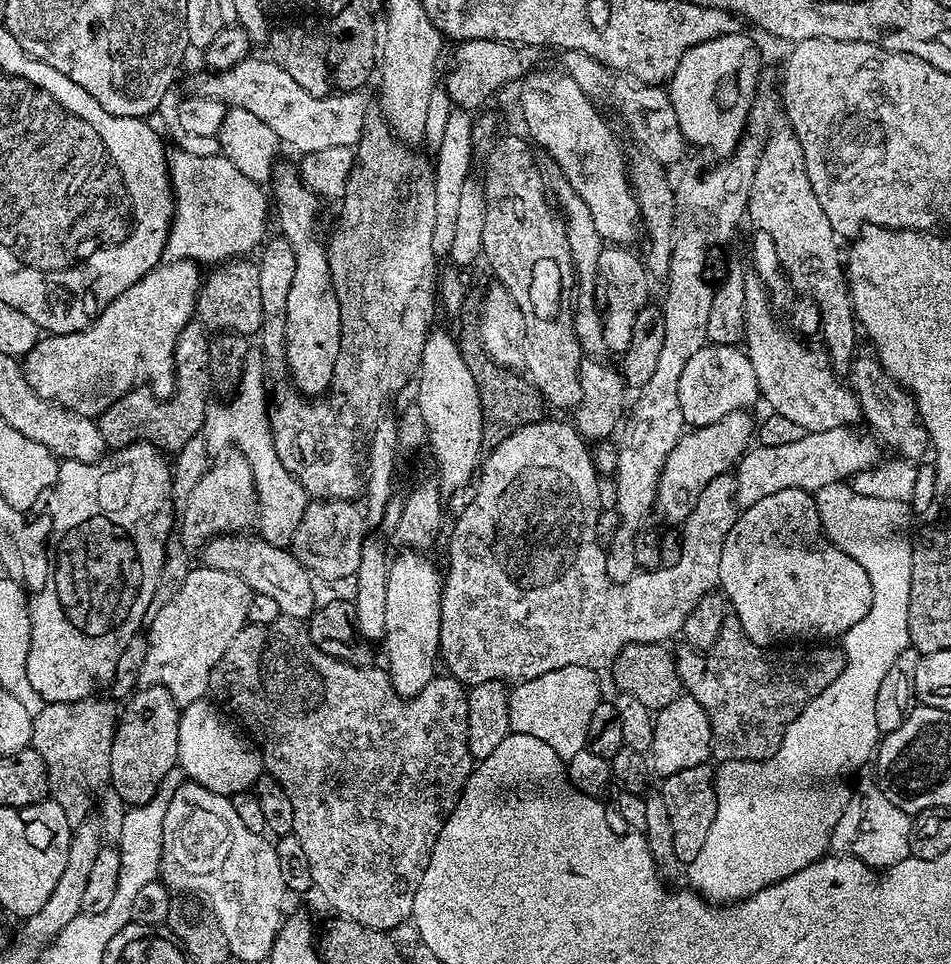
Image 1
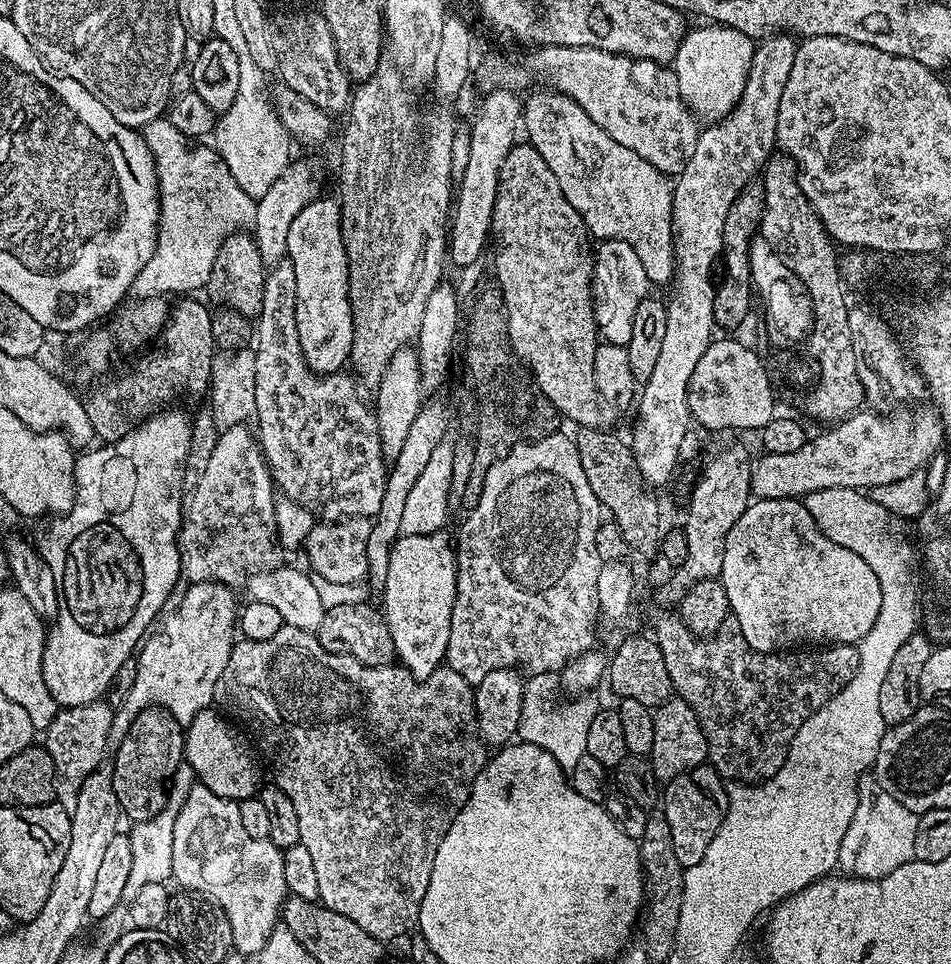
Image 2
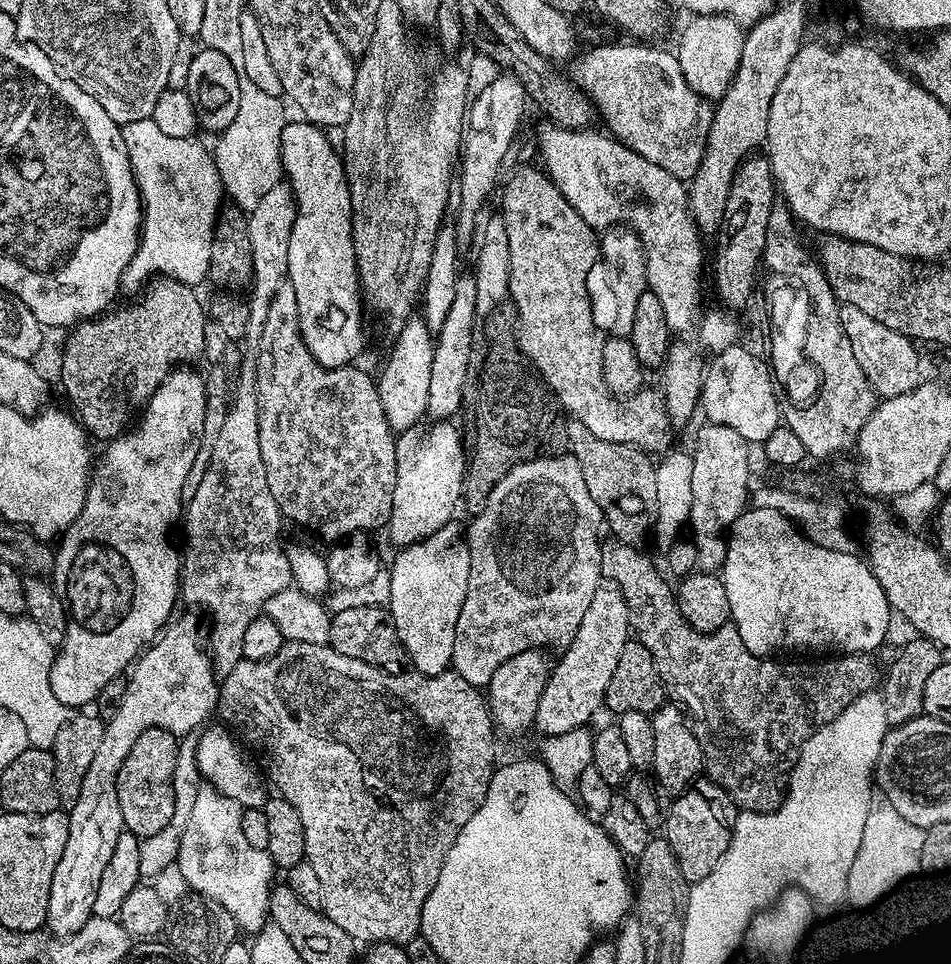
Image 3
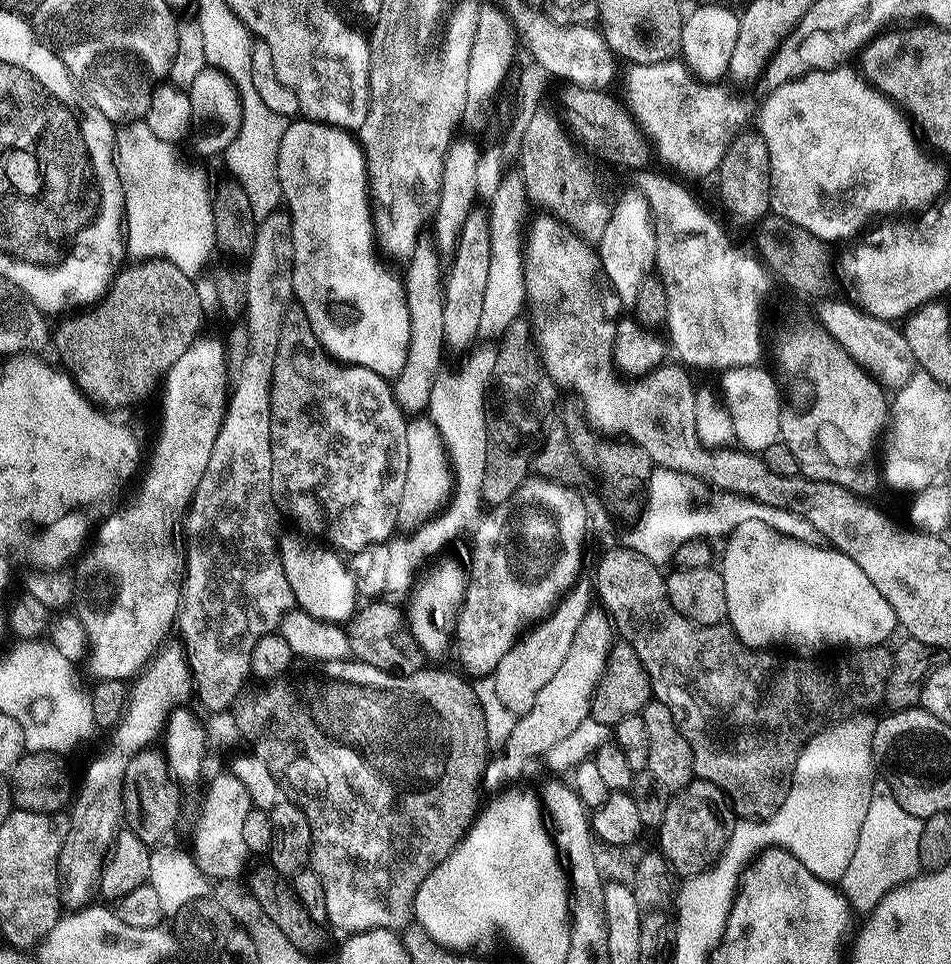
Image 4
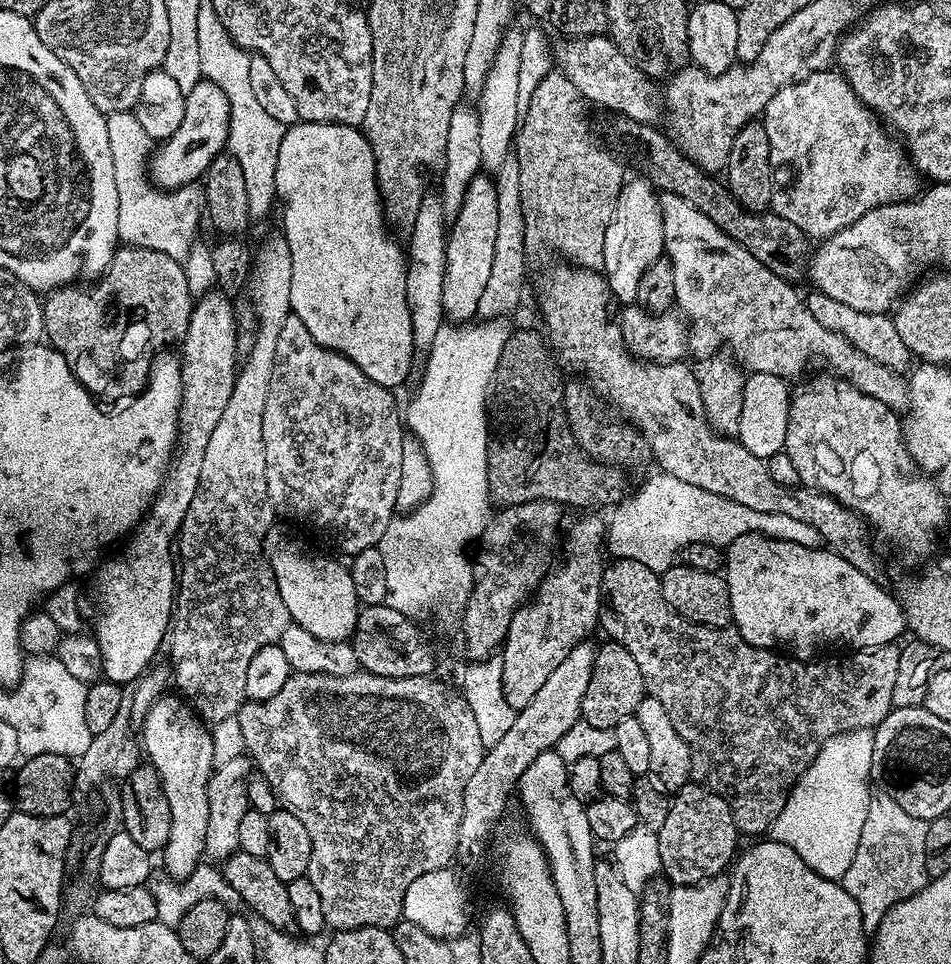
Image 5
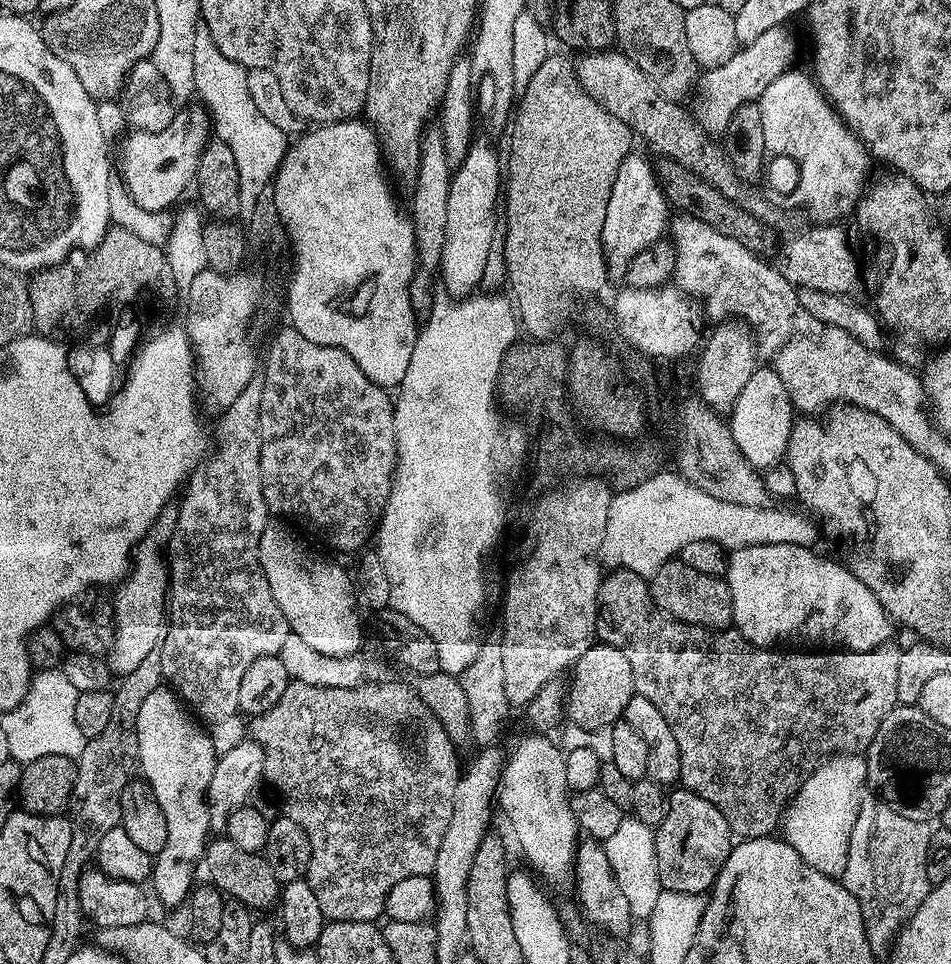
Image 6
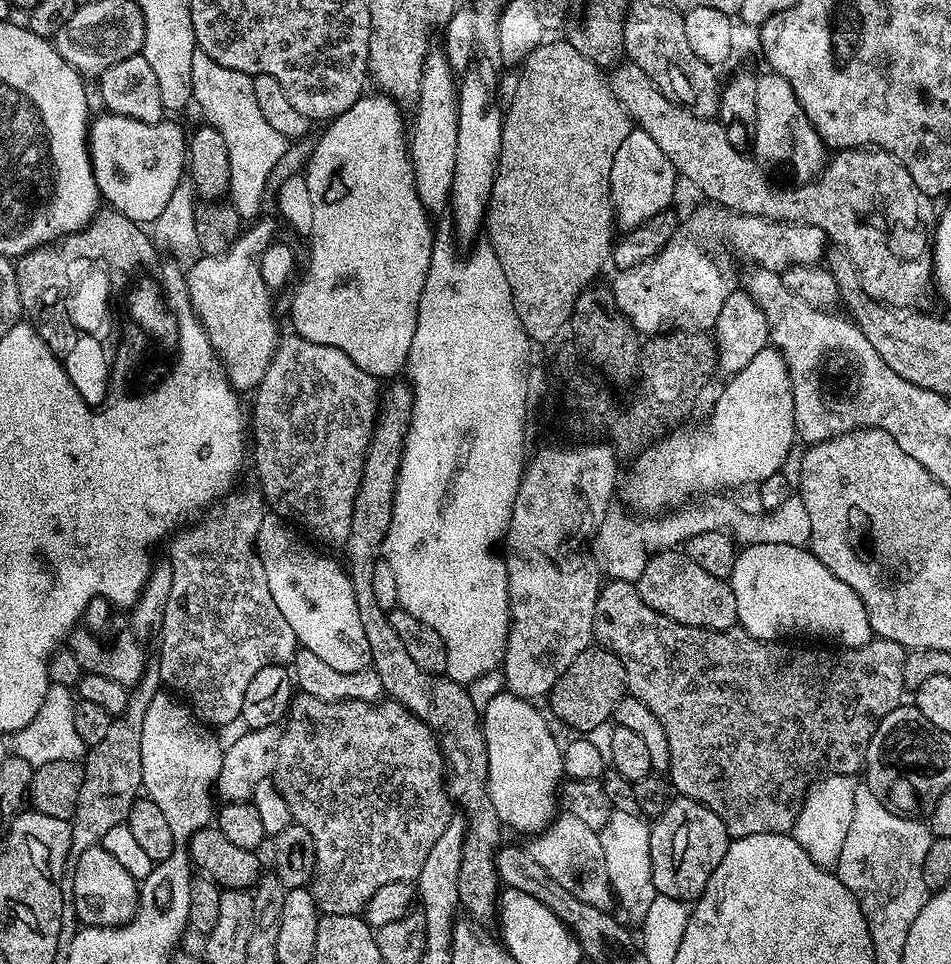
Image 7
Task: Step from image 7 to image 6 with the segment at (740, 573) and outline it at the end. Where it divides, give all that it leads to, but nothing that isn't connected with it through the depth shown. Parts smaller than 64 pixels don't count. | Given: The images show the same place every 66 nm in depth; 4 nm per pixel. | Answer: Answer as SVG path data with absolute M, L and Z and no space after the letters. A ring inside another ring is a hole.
M789 544L737 548L729 555L726 579L732 595L735 631L760 648L796 646L799 640L825 640L825 645L840 650L865 652L893 639L894 621L871 590L843 563L835 564L812 548Z

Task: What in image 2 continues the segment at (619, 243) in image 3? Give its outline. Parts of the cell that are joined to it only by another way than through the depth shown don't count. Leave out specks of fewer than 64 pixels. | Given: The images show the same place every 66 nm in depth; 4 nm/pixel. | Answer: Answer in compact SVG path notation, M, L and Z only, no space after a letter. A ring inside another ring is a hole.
M606 240L599 247L596 256L594 252L594 280L598 285L599 295L600 292L604 295L604 308L596 308L598 336L605 344L627 348L638 302L649 299L650 296L648 275L642 266L642 258L638 258L638 254L634 254L634 250L626 242Z

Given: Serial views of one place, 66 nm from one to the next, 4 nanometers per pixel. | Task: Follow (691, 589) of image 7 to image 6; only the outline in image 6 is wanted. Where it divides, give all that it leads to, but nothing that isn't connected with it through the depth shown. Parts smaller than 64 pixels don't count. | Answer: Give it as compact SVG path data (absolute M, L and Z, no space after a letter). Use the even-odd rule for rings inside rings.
M673 558L651 576L650 587L656 605L682 622L713 630L728 630L733 627L732 595L727 579L701 574L691 566L686 566L686 562Z

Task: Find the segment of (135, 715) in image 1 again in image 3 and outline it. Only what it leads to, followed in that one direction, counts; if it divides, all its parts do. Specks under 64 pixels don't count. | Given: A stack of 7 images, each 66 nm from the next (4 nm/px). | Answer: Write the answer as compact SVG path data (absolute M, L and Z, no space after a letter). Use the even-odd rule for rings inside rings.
M164 728L143 731L133 742L130 753L118 772L116 791L124 827L140 839L158 834L177 815L176 794L171 779L178 766L178 744L179 739Z

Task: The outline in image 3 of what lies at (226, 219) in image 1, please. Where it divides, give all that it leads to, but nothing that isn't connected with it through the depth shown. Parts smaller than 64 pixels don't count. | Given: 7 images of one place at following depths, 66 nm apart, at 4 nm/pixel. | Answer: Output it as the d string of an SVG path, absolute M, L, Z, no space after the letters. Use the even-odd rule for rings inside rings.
M152 118L125 124L121 132L141 198L140 246L136 248L134 258L127 264L120 280L121 293L139 295L151 276L157 275L197 287L207 279L213 234L224 202L215 155L195 135L175 138L163 133Z

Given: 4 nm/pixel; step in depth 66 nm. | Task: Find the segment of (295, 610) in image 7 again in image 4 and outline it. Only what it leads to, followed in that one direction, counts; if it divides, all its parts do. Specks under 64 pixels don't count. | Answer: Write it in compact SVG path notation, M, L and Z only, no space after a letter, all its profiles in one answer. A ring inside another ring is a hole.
M292 530L289 536L281 535L278 547L282 570L286 570L286 582L290 582L292 598L299 609L327 624L343 625L350 620L358 607L358 593L356 579L341 553L296 530Z

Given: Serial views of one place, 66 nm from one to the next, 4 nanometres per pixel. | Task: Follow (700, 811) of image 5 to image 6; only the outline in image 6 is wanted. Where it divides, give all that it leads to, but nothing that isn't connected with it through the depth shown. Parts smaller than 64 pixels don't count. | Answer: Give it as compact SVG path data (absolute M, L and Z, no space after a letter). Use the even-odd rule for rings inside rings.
M679 791L669 795L666 818L662 818L654 832L660 887L666 892L704 894L716 883L726 858L733 850L734 837L718 806L693 792Z

